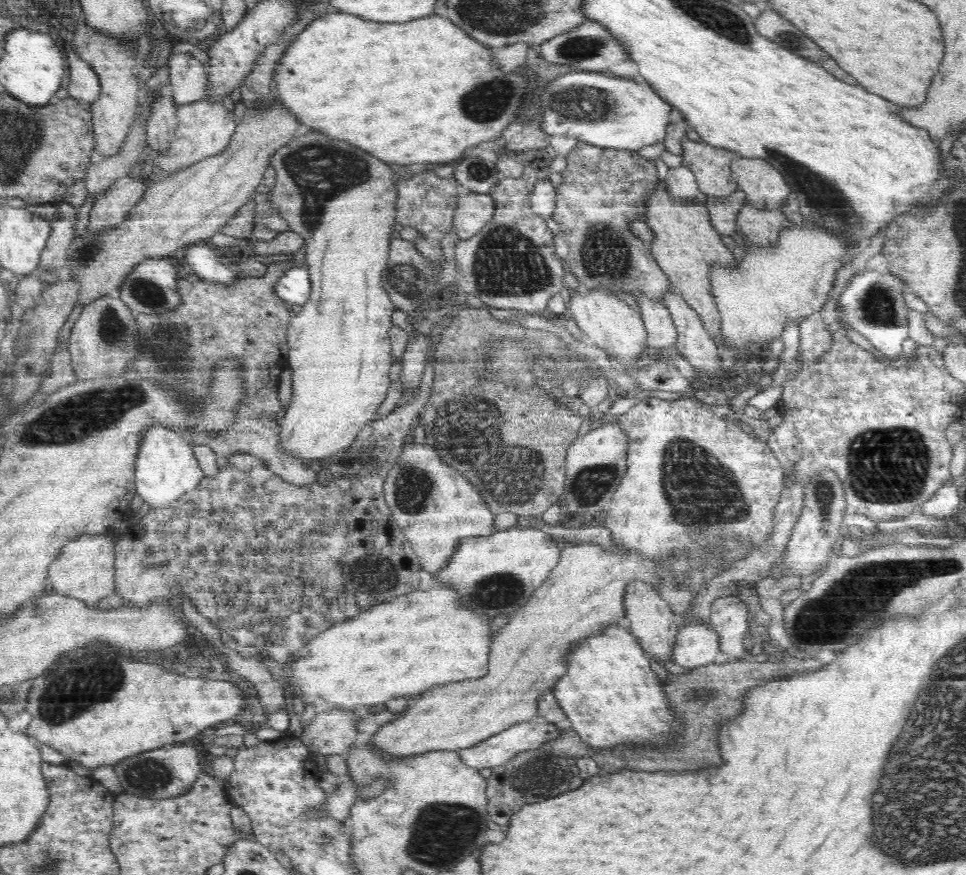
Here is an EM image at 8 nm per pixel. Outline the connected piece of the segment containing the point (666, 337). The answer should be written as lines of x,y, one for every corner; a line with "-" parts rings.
640,296
638,303
640,308
637,310
644,321
647,344
652,351
673,348
678,334
670,311
661,302
646,299
645,296

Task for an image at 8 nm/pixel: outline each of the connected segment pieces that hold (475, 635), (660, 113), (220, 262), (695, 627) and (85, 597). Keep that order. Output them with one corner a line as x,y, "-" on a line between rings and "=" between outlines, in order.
440,583
436,588
430,588
425,591
410,591
408,594
398,596
390,602
374,605
369,608
367,612
360,612
359,615
352,619
347,619
342,623
336,623
330,627
326,632
322,632
320,636
315,637
310,641
310,644
306,645
306,648
298,650
295,656
292,656
285,664
280,664
277,661
271,659
264,660
264,663
268,665
272,677
277,683
282,685
284,690
284,683
292,686
292,699
299,707
300,704
310,703
313,704
315,700
323,700
326,702
334,703
338,706
338,709
344,709
352,711
357,704
362,704
366,707
371,707
379,703
385,703
391,698
410,698
419,695
431,686
443,685
454,681
458,683
466,679
482,679
482,676
488,674
488,652
490,652
490,644
492,644
492,630
490,630
490,620
486,618
485,614
475,612
474,608
468,608
465,604
462,604
458,599
458,592
454,587
450,587
448,583
=
569,72
561,75
544,90
540,100
546,112
542,118
542,131
552,137
574,138
593,146
616,150
637,151
643,146
663,142
669,123
668,115
672,112
672,105
662,99
652,85
638,84
630,78
604,76
600,72
=
206,242
188,245
183,258
202,281
230,285
239,277
234,262
224,260
=
688,622
680,626
674,656
674,671
689,671
695,667
716,662
714,656
720,652
720,637
706,622
=
82,536
82,540
74,540
58,560
50,564
50,574
48,582
52,586
52,591
80,600
90,609
96,609
103,598
116,594
115,592
115,544
108,536

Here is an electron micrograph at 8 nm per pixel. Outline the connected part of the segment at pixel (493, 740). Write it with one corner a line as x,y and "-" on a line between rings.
538,719
517,722
481,743
462,749
462,761
476,767
494,768
508,762
518,753
542,747
550,740
556,740
562,734
555,723
546,723

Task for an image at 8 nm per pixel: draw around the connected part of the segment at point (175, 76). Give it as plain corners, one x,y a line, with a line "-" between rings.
175,53
168,57
169,94
176,106
202,100
208,92
208,69
190,53

